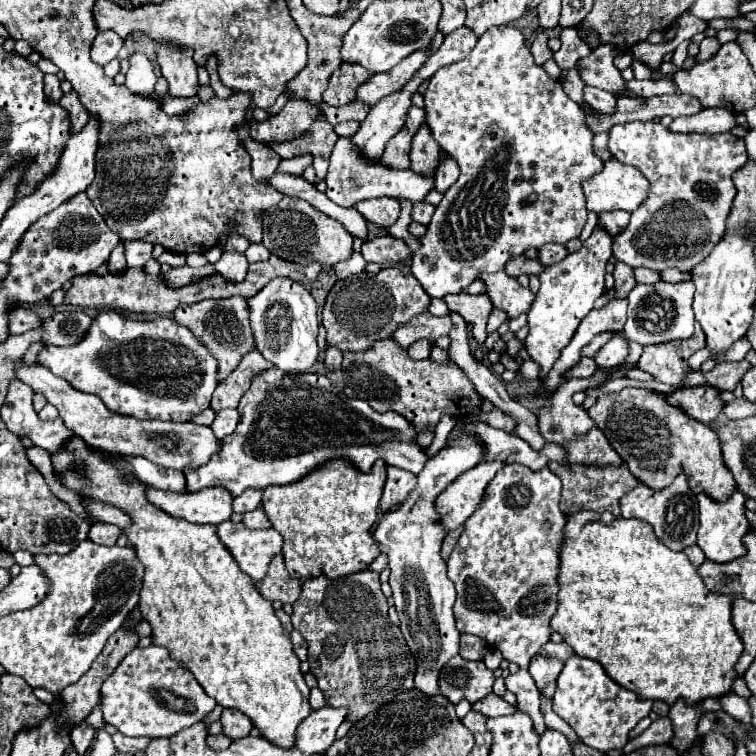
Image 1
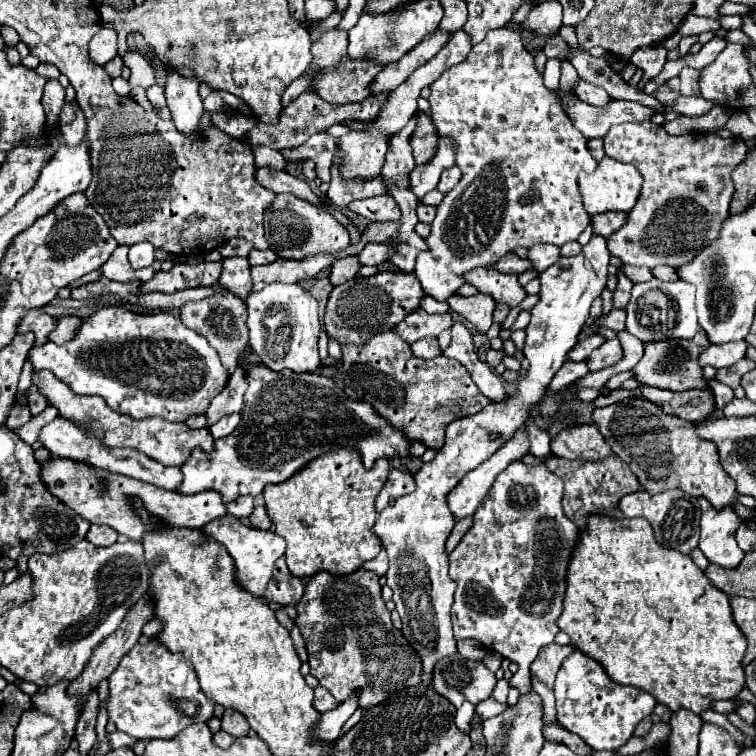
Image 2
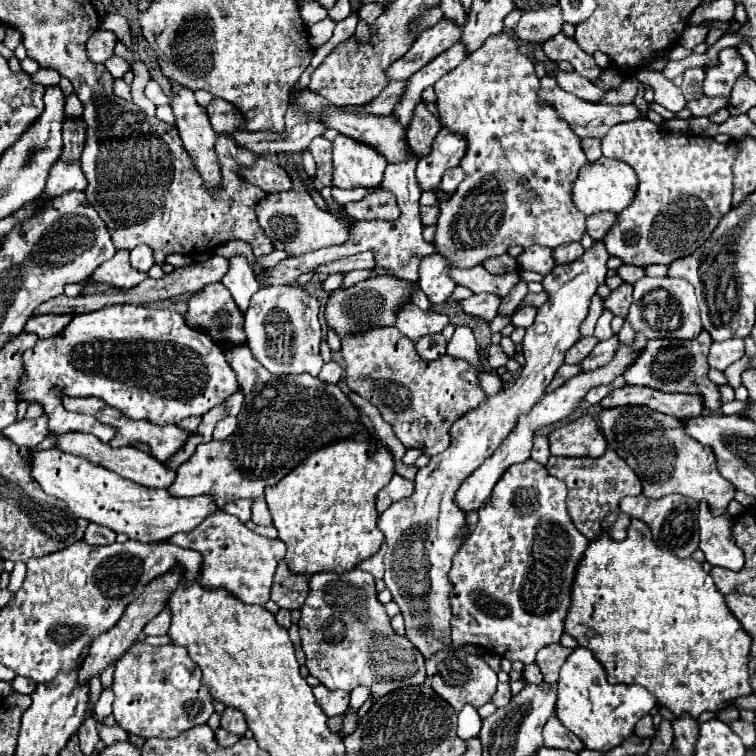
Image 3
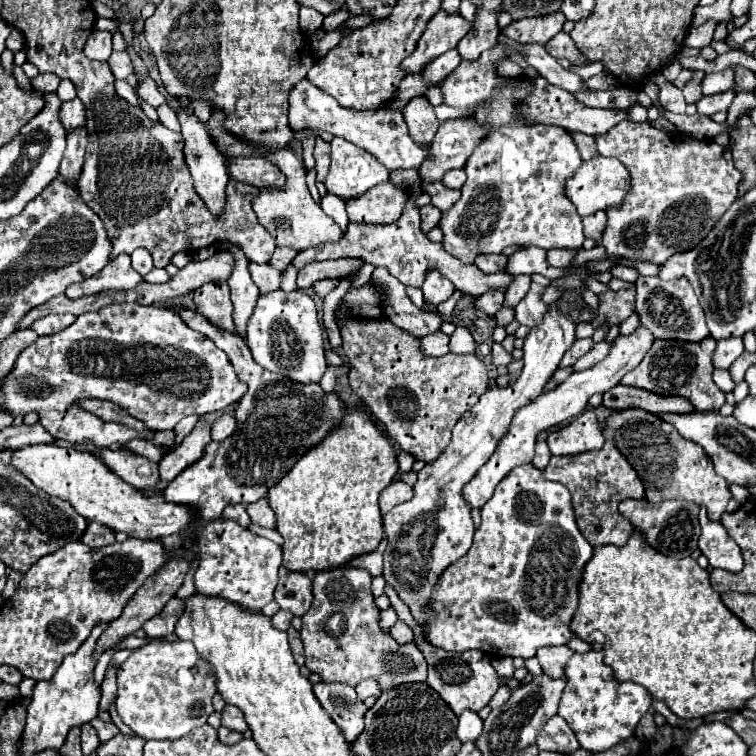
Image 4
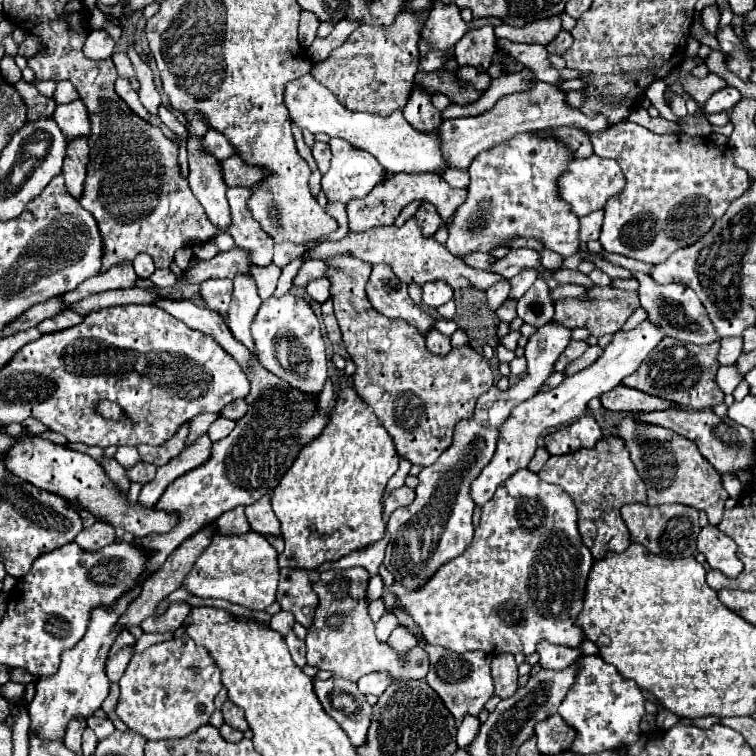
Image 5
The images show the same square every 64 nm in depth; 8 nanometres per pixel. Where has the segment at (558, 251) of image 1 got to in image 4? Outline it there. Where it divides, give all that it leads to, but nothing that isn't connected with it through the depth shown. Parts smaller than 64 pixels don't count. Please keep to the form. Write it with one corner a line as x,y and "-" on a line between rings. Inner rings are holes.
530,246
530,248
520,248
516,254
512,254
508,258
508,274
532,274
538,272
546,278
558,278
558,276
565,276
567,274
564,268
554,268
548,264
546,260
546,252
538,246

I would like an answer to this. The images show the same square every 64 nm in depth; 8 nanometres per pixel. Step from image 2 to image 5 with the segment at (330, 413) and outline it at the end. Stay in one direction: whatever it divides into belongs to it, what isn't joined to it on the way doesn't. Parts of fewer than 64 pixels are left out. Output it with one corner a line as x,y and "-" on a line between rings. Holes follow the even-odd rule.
158,298
156,306
170,312
174,318
182,320
186,326
194,330
202,330
204,334
210,334
236,362
242,366
242,372
246,378
250,378
250,394
248,394
248,412
236,422
236,428
220,442
212,444
210,460
206,460
198,470
190,470
190,474
182,474
182,478
174,480
158,500
158,508
166,512
176,512
180,516
180,522
174,530
166,534
148,534
146,538
136,538
138,546
146,546
152,550
150,564
146,568
146,574
152,574
166,562
166,558
186,540
190,534
196,534
202,530
202,526
208,526
220,518
226,510
234,506
248,506
254,504
264,494
272,492
280,478
286,474
286,470
292,466
300,450
316,440
322,430
326,428
330,420
332,408
320,410
318,408
318,396
310,398
308,394
302,394
300,390
290,390
286,382
282,382
278,376
270,374
266,368
260,366
254,354
246,350
232,334
226,322
218,316
218,312
212,312
208,308
196,306
190,300
168,300

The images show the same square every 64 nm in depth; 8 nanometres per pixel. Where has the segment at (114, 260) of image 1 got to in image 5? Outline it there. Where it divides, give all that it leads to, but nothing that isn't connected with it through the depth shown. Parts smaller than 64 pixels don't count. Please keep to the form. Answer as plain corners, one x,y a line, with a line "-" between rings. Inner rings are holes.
122,262
122,266
114,266
102,274
96,274
94,278
88,278
86,282
82,282
74,292
70,290
70,294
64,294
64,302
72,304
78,302
90,294
96,292
104,292
110,288
134,288
138,282
138,276
134,274
134,268
130,262

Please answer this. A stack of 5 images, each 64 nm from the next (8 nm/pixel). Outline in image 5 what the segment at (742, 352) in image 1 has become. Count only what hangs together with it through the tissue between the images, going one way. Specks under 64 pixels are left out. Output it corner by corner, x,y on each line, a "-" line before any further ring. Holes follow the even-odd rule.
722,338
720,340
720,352
718,352
718,364
730,366
736,364
738,356
742,354
742,338

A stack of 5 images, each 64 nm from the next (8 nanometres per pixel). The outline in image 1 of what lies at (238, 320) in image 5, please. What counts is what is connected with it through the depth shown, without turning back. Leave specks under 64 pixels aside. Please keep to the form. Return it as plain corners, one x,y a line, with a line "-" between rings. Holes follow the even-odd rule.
222,252
222,258
214,264
214,268
228,280
240,282
248,272
248,260
242,252

